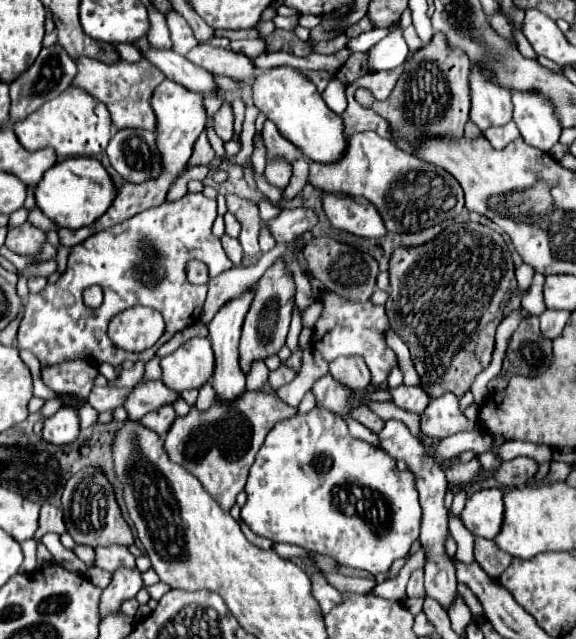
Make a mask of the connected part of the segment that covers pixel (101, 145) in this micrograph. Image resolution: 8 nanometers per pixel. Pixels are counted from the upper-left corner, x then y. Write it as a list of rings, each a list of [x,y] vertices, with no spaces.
[[[70,87],[56,99],[42,105],[42,109],[16,123],[16,137],[28,151],[52,147],[58,157],[92,157],[106,149],[112,137],[112,121],[108,109],[98,99],[86,95],[82,89]]]

